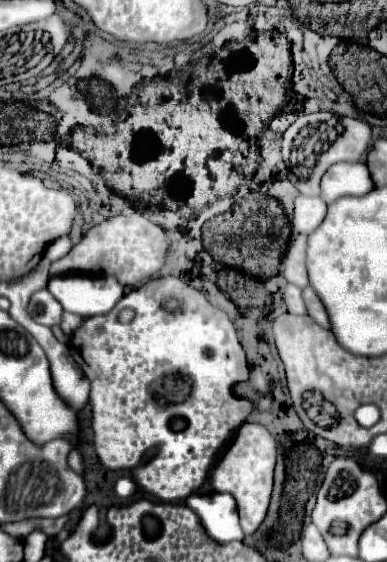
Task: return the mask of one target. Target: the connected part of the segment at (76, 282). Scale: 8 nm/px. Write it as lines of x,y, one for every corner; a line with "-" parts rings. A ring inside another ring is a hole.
55,276
49,280
47,290
61,302
65,312
81,318
111,312
125,294
125,288
113,276

